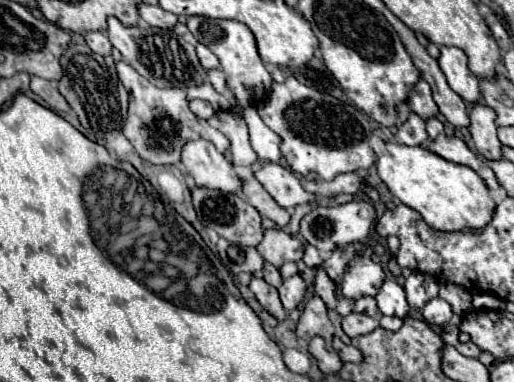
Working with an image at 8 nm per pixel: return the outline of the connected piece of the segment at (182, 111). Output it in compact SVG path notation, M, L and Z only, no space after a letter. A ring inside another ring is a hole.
M116 62L116 70L118 70L118 78L122 80L124 88L130 92L128 120L122 128L122 132L146 162L150 162L150 164L178 164L182 146L188 140L196 140L196 138L208 138L220 152L226 152L230 148L230 142L222 132L210 128L210 124L206 126L204 120L200 120L198 116L194 116L190 112L184 90L156 88L126 62Z

